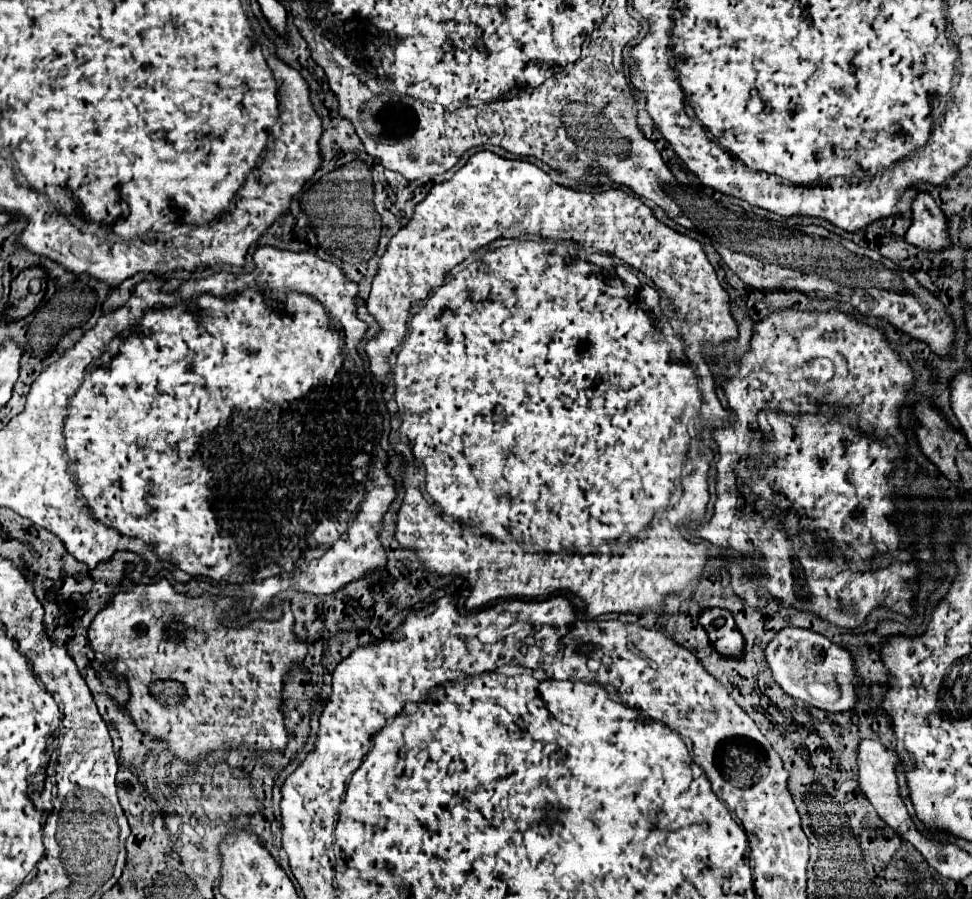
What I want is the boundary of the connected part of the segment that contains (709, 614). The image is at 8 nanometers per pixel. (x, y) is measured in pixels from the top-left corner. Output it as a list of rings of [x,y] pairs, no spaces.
[[[724,608],[702,610],[698,624],[708,632],[708,640],[718,650],[718,654],[728,658],[742,658],[744,654],[744,636],[736,628],[732,612]]]

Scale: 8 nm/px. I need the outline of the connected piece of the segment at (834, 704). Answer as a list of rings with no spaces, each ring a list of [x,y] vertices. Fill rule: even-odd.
[[[784,628],[766,648],[766,662],[780,688],[826,712],[848,712],[856,706],[856,688],[862,684],[854,668],[850,652],[838,644],[832,644],[826,636],[812,630]]]

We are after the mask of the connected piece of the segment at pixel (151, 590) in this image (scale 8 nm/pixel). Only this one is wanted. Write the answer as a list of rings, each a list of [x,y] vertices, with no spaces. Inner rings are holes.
[[[128,580],[122,582],[128,592],[116,594],[116,598],[102,610],[90,626],[90,644],[96,650],[96,660],[100,664],[110,666],[116,674],[126,674],[130,684],[130,702],[128,710],[134,718],[134,724],[144,734],[170,742],[172,752],[178,758],[196,764],[200,758],[214,754],[222,744],[254,744],[260,754],[270,748],[284,750],[288,744],[288,732],[284,728],[282,716],[282,678],[294,666],[302,666],[302,660],[308,652],[308,646],[296,640],[292,626],[292,610],[290,602],[282,604],[282,620],[266,622],[258,620],[244,628],[228,630],[220,624],[224,612],[232,608],[230,598],[216,596],[200,596],[186,598],[186,594],[178,594],[168,580],[158,580],[150,586],[134,586]],[[158,680],[174,680],[180,682],[186,690],[186,698],[176,704],[164,704],[158,696],[152,694],[150,686]]]

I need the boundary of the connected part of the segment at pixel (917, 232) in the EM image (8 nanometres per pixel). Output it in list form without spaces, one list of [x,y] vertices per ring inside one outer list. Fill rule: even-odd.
[[[920,192],[912,204],[914,222],[906,232],[906,242],[914,244],[924,252],[940,252],[950,248],[948,218],[942,208],[930,198],[930,194]]]

